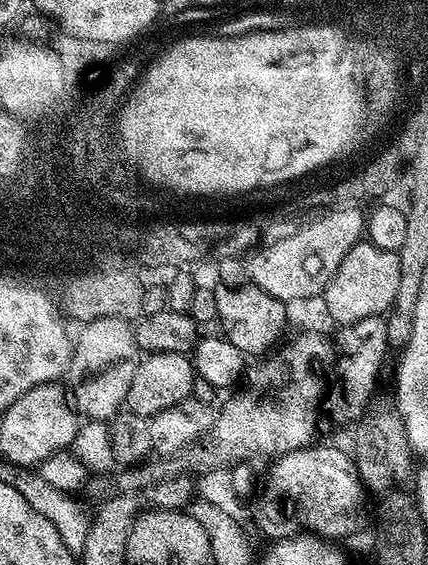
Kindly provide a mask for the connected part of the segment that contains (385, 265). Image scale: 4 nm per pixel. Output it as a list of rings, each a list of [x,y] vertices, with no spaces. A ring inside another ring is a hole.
[[[367,242],[355,244],[342,258],[334,278],[322,293],[330,314],[334,314],[337,325],[353,324],[362,318],[384,316],[398,294],[398,280],[402,278],[399,252],[382,250]]]

